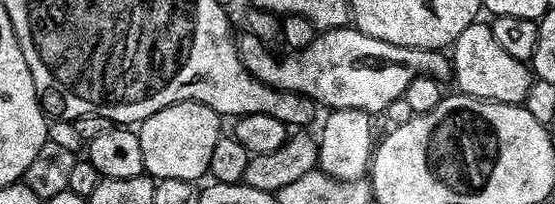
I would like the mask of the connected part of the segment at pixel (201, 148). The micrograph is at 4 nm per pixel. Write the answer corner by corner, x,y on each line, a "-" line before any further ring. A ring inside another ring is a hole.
190,99
179,101
176,107
164,107
159,109
151,117
147,117
136,128
139,137
139,145
143,148
143,161
146,172
151,173
154,180
159,179
192,179
200,180
200,175
208,172
209,155
215,150
215,141
219,138
217,131
219,116
209,107
195,105

